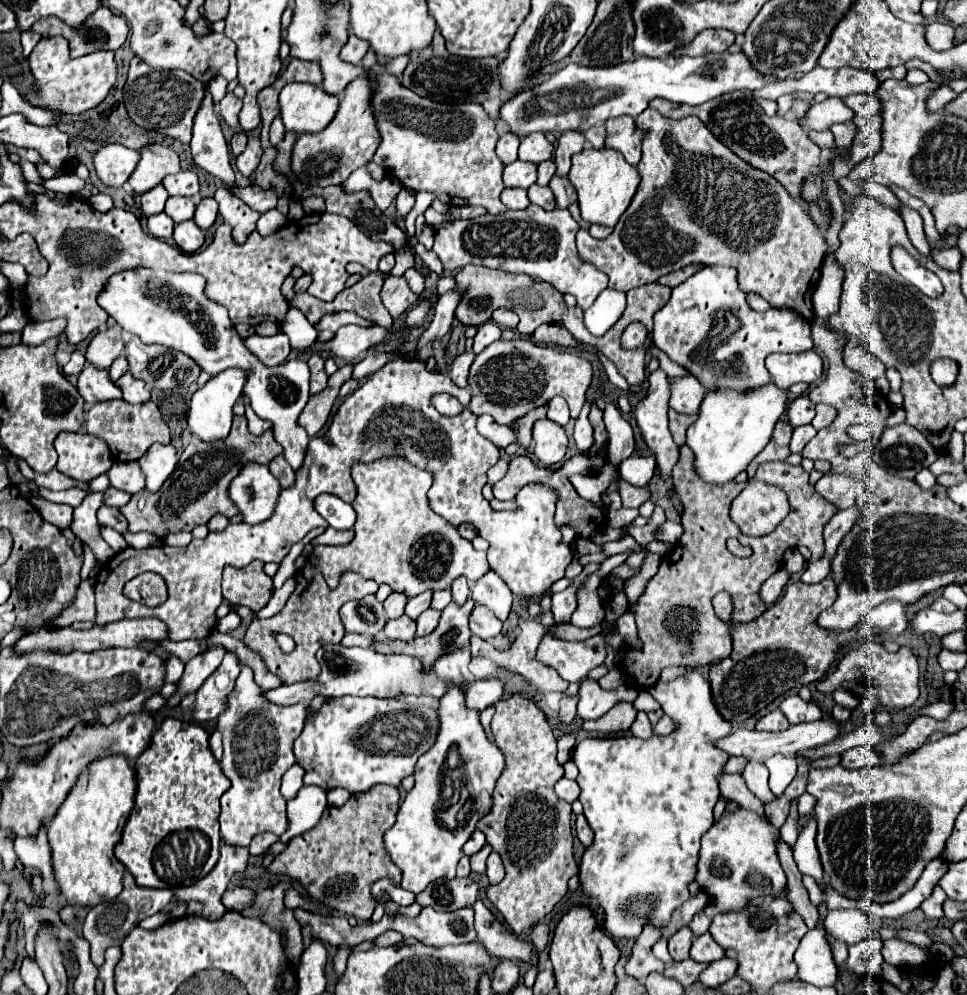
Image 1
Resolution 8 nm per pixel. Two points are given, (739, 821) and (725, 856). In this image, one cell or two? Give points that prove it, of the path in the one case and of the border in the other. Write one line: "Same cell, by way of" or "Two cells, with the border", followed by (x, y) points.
Same cell, by way of (732, 838)

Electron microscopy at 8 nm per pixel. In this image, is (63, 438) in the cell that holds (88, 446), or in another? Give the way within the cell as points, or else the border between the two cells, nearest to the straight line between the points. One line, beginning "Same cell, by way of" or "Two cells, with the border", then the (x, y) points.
Same cell, by way of (76, 449)

